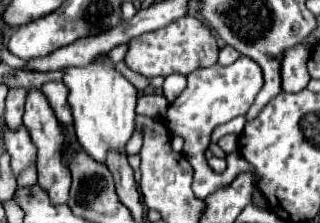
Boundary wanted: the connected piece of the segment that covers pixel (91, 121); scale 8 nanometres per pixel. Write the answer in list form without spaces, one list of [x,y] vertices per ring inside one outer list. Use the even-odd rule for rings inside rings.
[[[101,56],[99,60],[95,60],[93,64],[89,64],[85,68],[65,68],[63,72],[65,72],[63,84],[69,88],[69,104],[71,104],[71,112],[73,112],[73,126],[75,126],[75,134],[77,134],[81,148],[93,160],[103,162],[103,164],[107,164],[107,154],[111,150],[115,150],[117,154],[127,154],[125,146],[135,132],[135,100],[137,100],[135,86],[129,84],[119,72],[115,72],[115,68],[107,60],[107,56]]]

